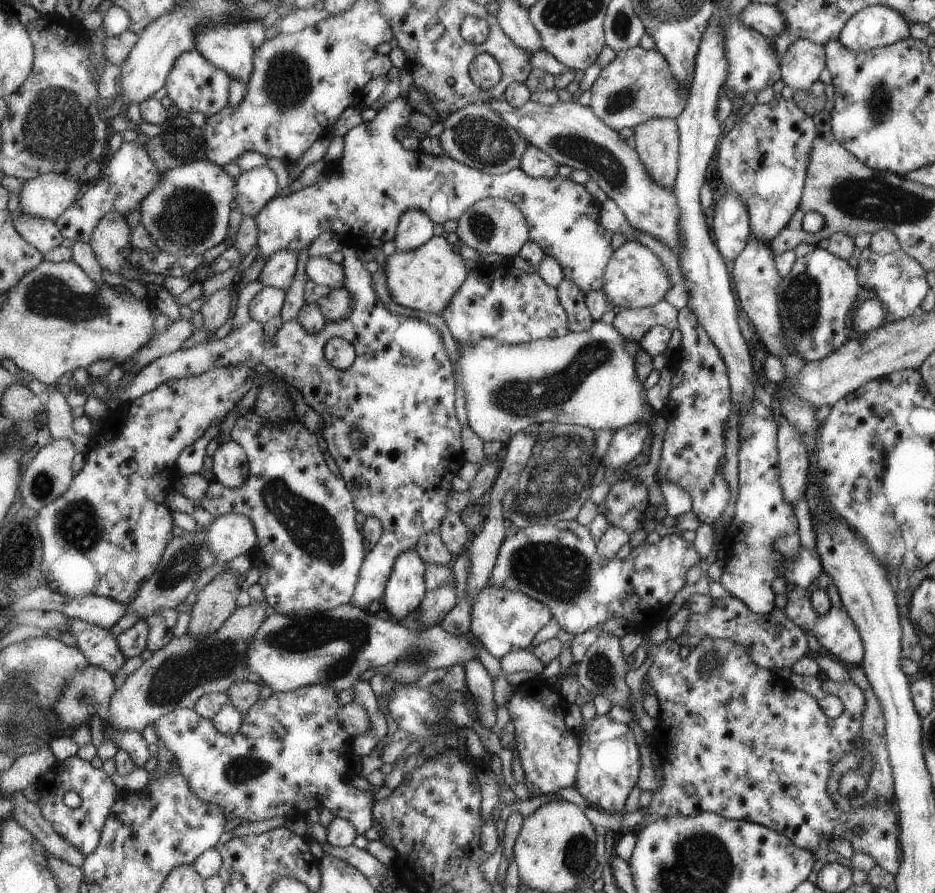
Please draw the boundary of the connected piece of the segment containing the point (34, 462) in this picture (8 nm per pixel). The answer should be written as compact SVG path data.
M54 439L37 451L31 457L29 464L26 464L22 474L20 491L24 500L23 504L40 512L45 505L65 494L76 475L72 467L76 454L71 439Z

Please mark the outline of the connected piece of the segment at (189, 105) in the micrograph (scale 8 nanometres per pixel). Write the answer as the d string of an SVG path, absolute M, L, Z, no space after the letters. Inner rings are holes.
M189 49L179 53L171 68L164 88L166 96L172 100L172 104L182 111L202 112L204 116L217 113L227 104L227 90L230 77L223 69L213 66L198 50Z

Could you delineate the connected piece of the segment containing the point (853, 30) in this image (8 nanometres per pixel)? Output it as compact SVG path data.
M881 5L858 10L838 34L838 41L849 50L865 52L909 37L908 22L900 12Z

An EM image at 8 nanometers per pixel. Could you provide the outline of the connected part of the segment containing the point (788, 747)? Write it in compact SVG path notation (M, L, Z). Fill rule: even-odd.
M639 631L643 634L643 646L646 649L646 656L651 659L651 665L647 672L644 674L643 681L647 681L653 690L654 696L658 700L659 714L657 716L657 724L653 733L653 754L656 760L659 760L659 766L664 772L663 782L660 789L657 789L652 793L652 797L649 806L642 809L642 812L646 815L645 822L651 820L657 820L661 818L671 817L690 817L699 813L711 811L714 813L719 812L721 816L731 819L747 820L747 822L763 824L772 831L778 831L779 834L785 835L790 838L790 841L794 843L796 847L814 852L817 850L817 844L821 842L821 838L829 837L830 839L845 838L852 845L853 853L865 853L872 856L877 865L883 870L891 873L893 876L898 872L901 863L897 860L897 853L899 851L899 842L897 838L897 813L894 811L893 805L883 801L875 801L870 805L863 805L858 809L851 812L843 812L835 806L834 801L830 798L830 795L826 791L826 782L830 778L830 768L841 758L843 753L847 753L854 745L857 745L861 739L861 721L862 712L866 705L865 695L862 690L853 682L838 683L826 678L821 682L821 688L824 694L833 694L837 696L844 705L844 710L837 718L828 718L823 715L821 708L817 705L817 699L807 694L806 692L797 690L789 679L783 679L775 674L773 670L767 670L763 667L757 666L750 658L749 651L746 647L742 647L739 643L733 642L729 639L714 639L709 637L703 637L693 648L689 649L689 654L685 658L680 658L678 650L681 646L673 639L666 639L660 644L653 645L649 639L647 639L647 632ZM711 650L714 650L714 656L716 657L716 663L713 668L709 670L705 669L700 671L700 660L703 655L706 655ZM685 784L692 784L695 788L695 793L692 796L687 796L683 792L683 786ZM859 826L861 832L859 834L852 833L852 828Z

